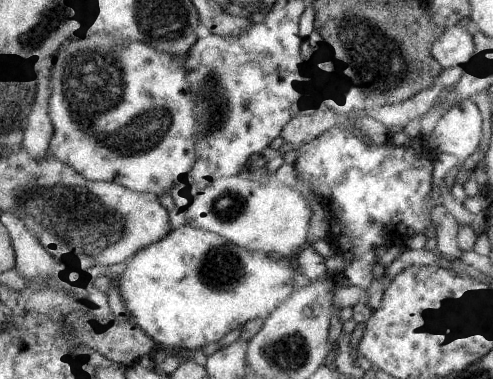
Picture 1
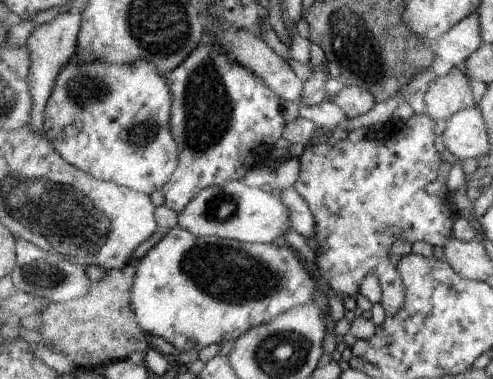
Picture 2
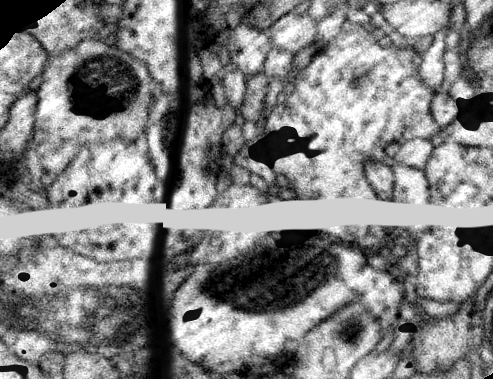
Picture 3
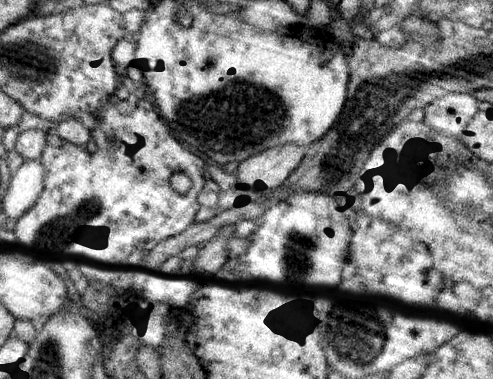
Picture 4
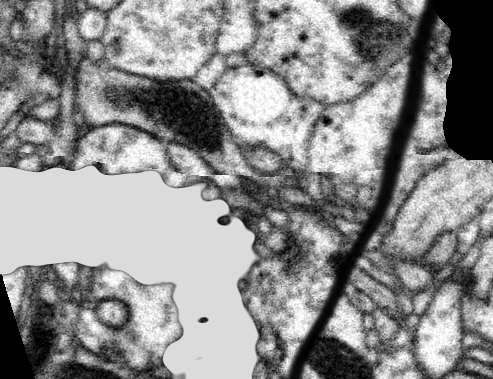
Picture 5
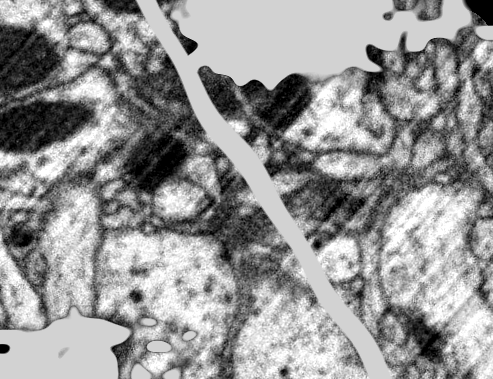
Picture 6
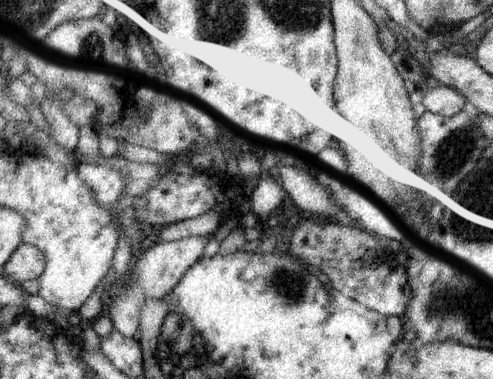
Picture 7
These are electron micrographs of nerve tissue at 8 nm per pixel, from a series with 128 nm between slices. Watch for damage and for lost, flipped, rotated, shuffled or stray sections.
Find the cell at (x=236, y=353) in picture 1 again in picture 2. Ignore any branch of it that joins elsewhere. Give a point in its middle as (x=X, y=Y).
(x=217, y=374)

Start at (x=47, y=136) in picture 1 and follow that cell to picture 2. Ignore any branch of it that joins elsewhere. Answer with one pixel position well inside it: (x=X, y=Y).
(x=54, y=43)

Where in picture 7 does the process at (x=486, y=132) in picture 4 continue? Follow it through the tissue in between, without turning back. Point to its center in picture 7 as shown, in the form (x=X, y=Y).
(x=27, y=266)

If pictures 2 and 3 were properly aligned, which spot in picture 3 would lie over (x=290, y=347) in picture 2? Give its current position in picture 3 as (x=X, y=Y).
(x=356, y=319)

